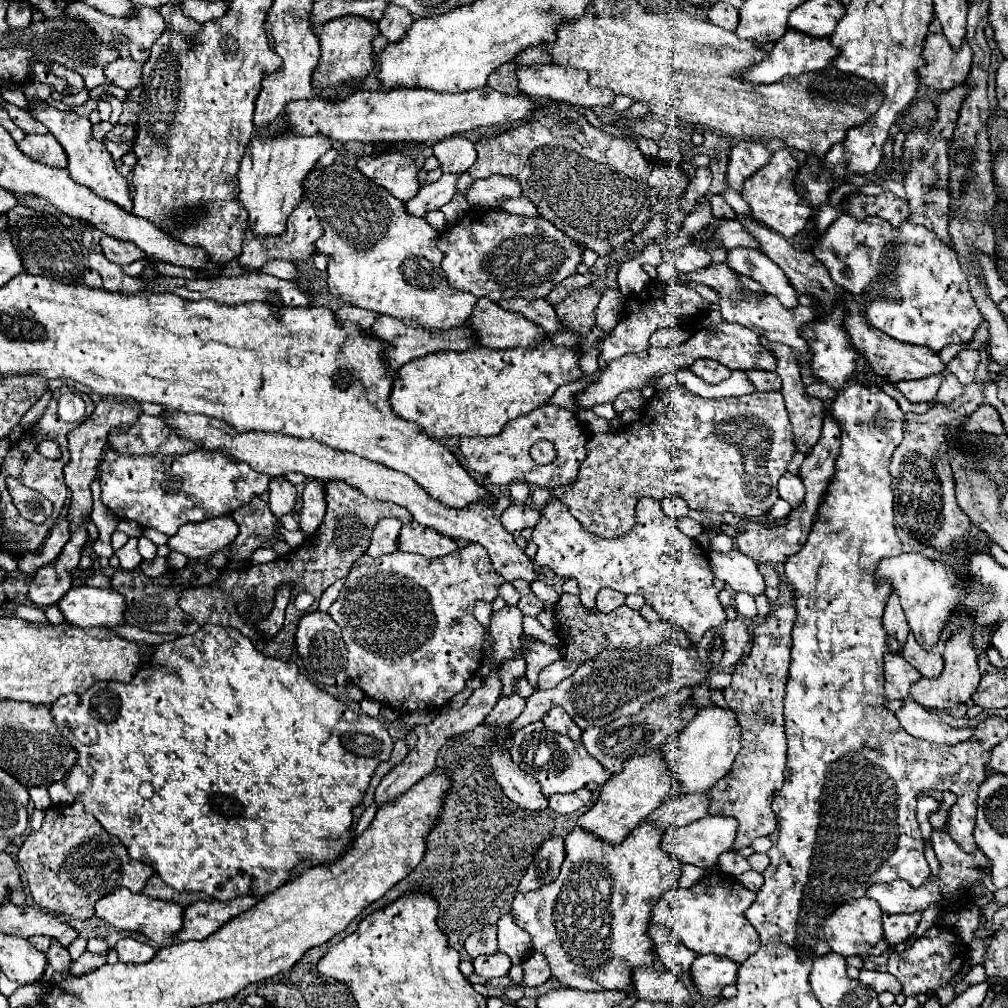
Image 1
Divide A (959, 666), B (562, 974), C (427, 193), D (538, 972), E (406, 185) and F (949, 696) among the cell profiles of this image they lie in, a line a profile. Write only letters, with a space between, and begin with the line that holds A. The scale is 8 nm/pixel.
A F
B
C
D
E

